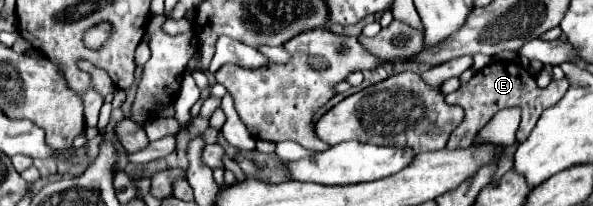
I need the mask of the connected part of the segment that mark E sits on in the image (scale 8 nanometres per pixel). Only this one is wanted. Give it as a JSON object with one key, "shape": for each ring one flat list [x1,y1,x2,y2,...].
{"shape":[[498,60,498,62,492,62,492,66,480,70,470,82,462,84,459,88,459,77,452,77,446,80,441,86,443,94,446,96,446,102,448,104,458,104,464,108,466,116,464,116,464,122,452,132,450,140,448,140,448,148,450,150,460,150,460,148,470,148,472,142,474,142,474,136,480,132,480,128,484,128,488,124,488,120,502,108,508,108,508,106,520,106,522,108,522,122,520,122,520,128,518,128,518,142,526,140,530,130,534,128,536,120,540,118,540,114,558,104,562,100,562,96,566,94,568,90,568,78,564,76,562,80,552,80,544,90,536,86,536,80,534,76,524,68,520,66,518,62,508,62,508,60]]}

